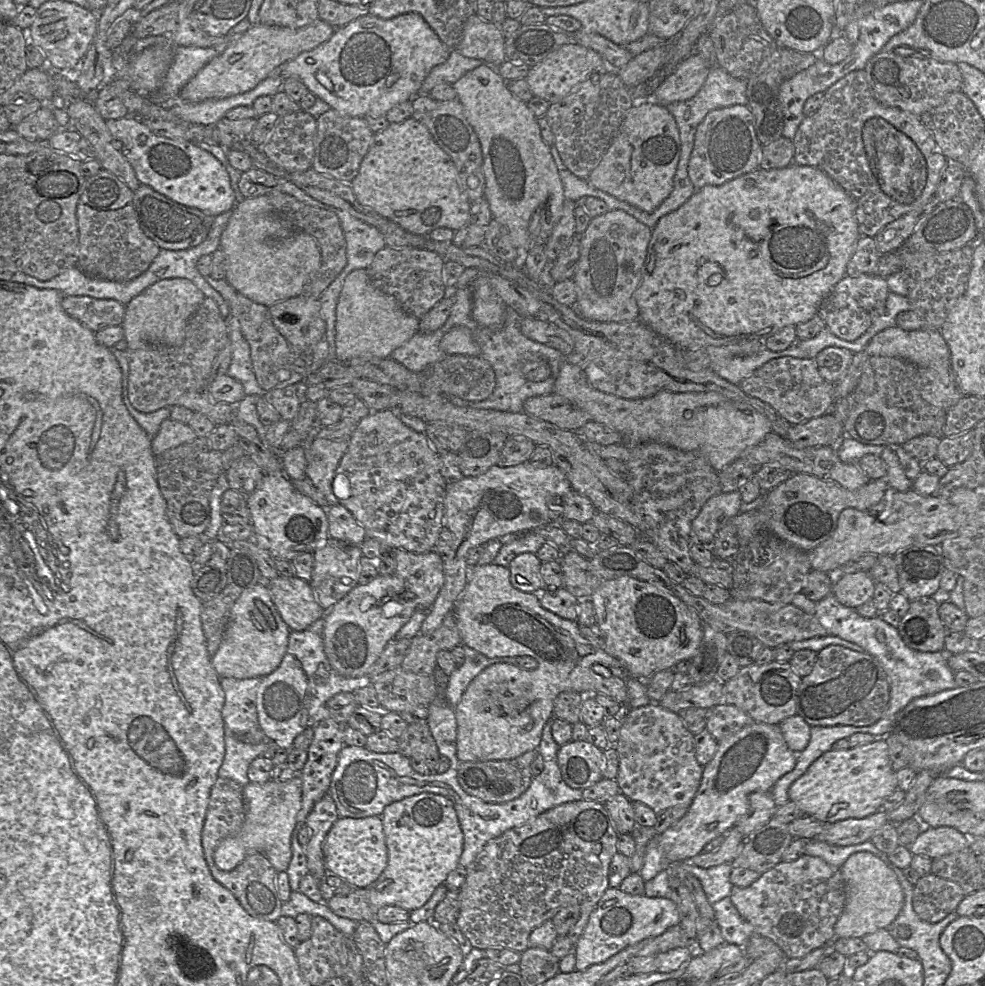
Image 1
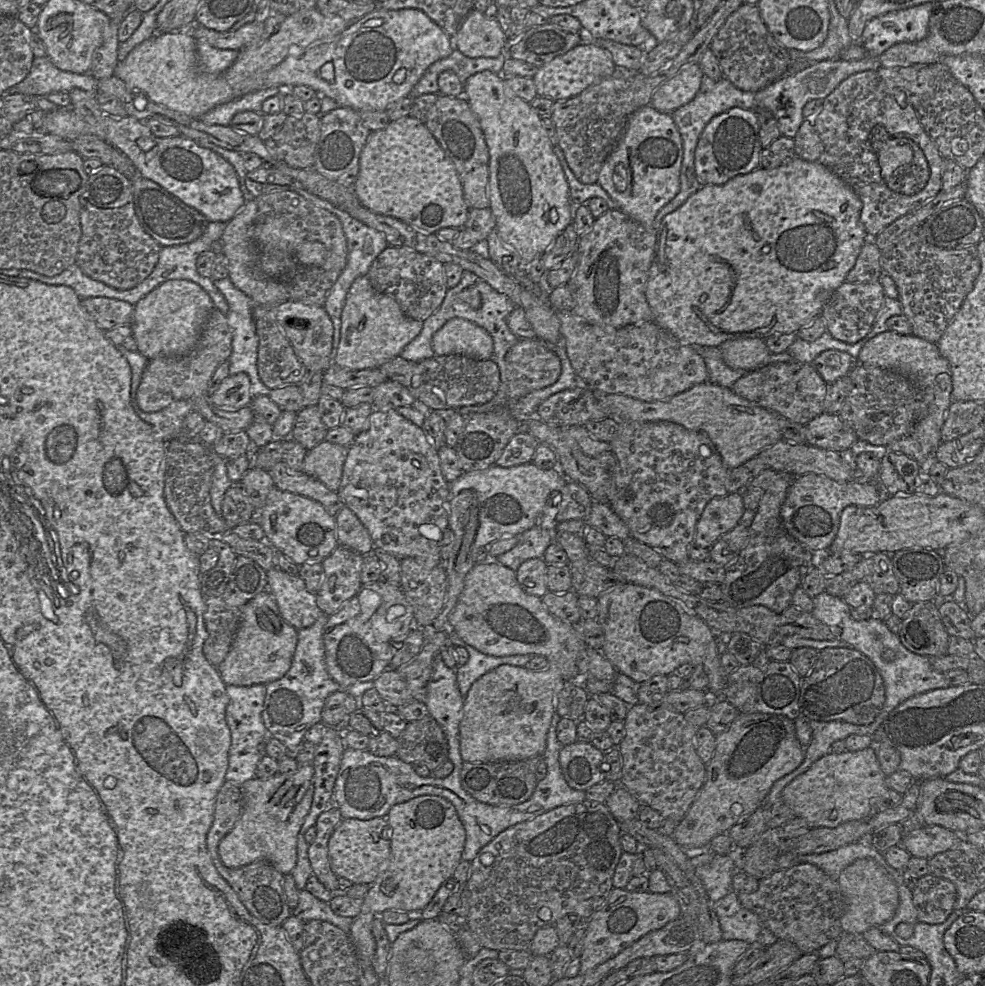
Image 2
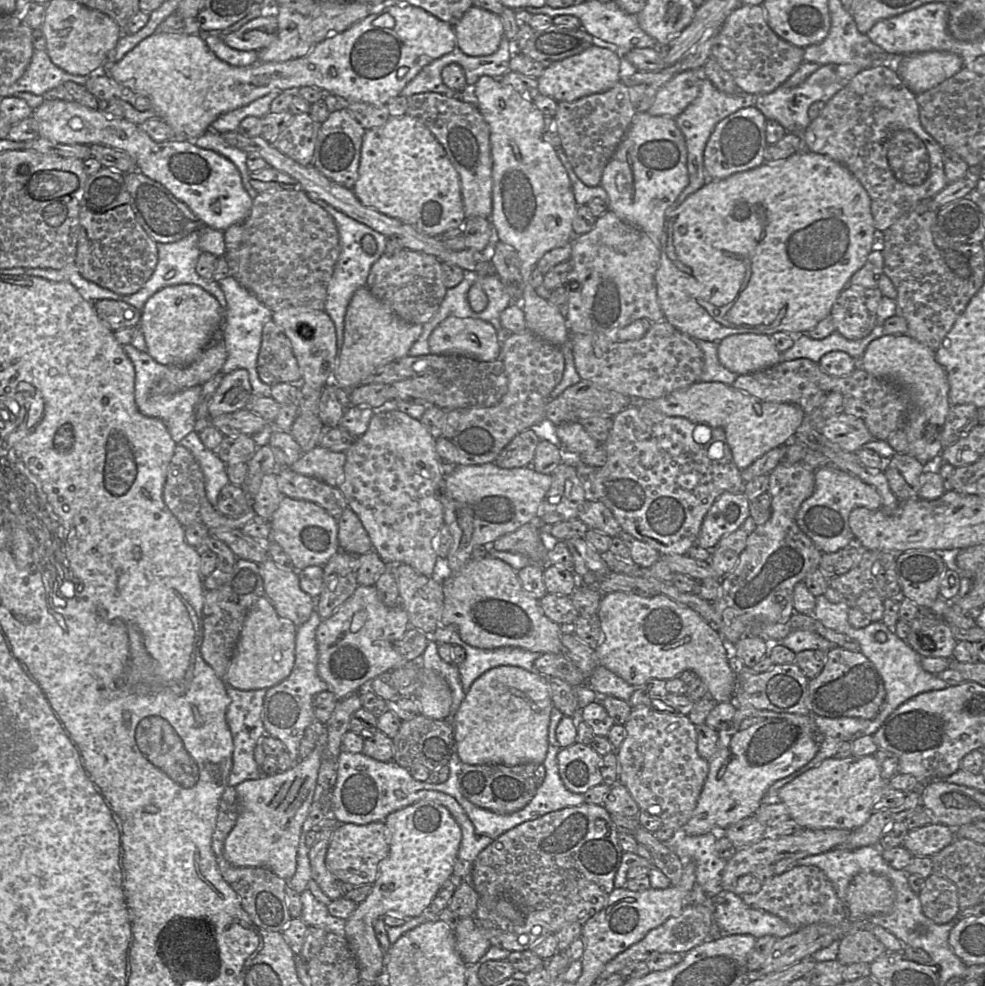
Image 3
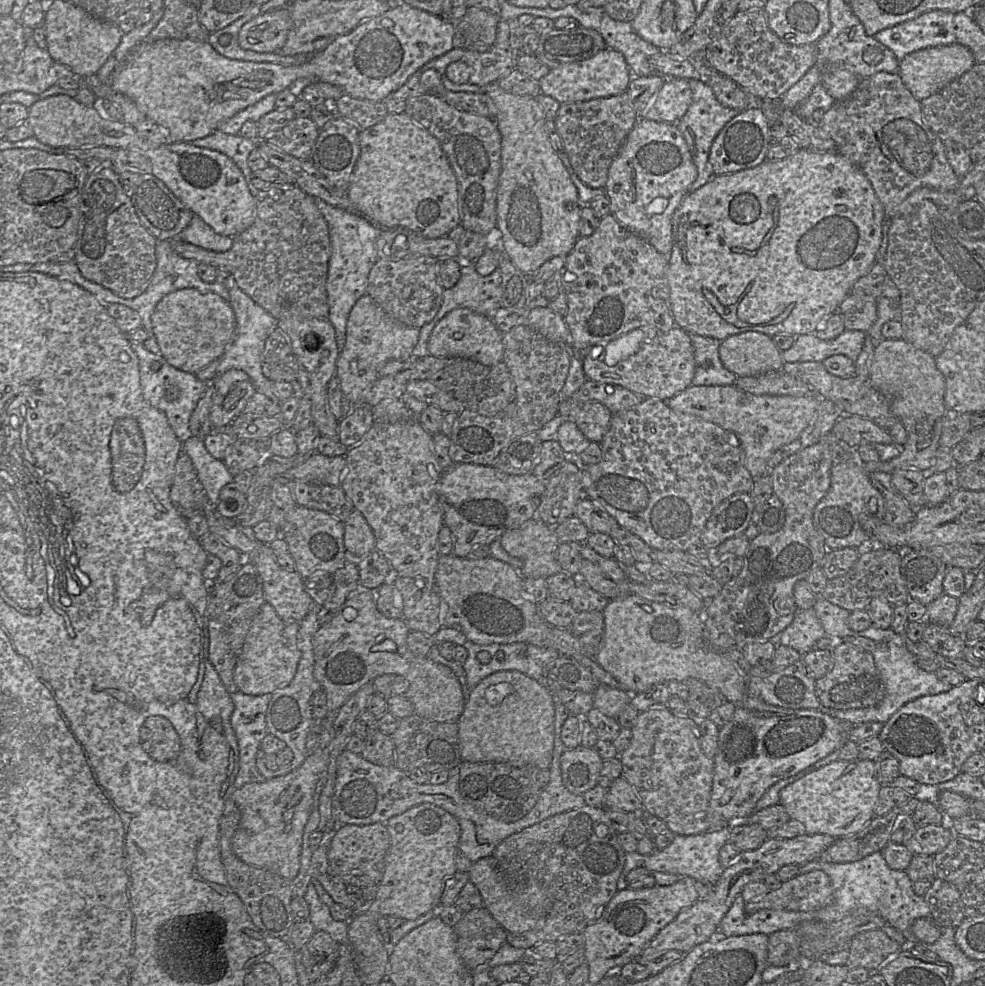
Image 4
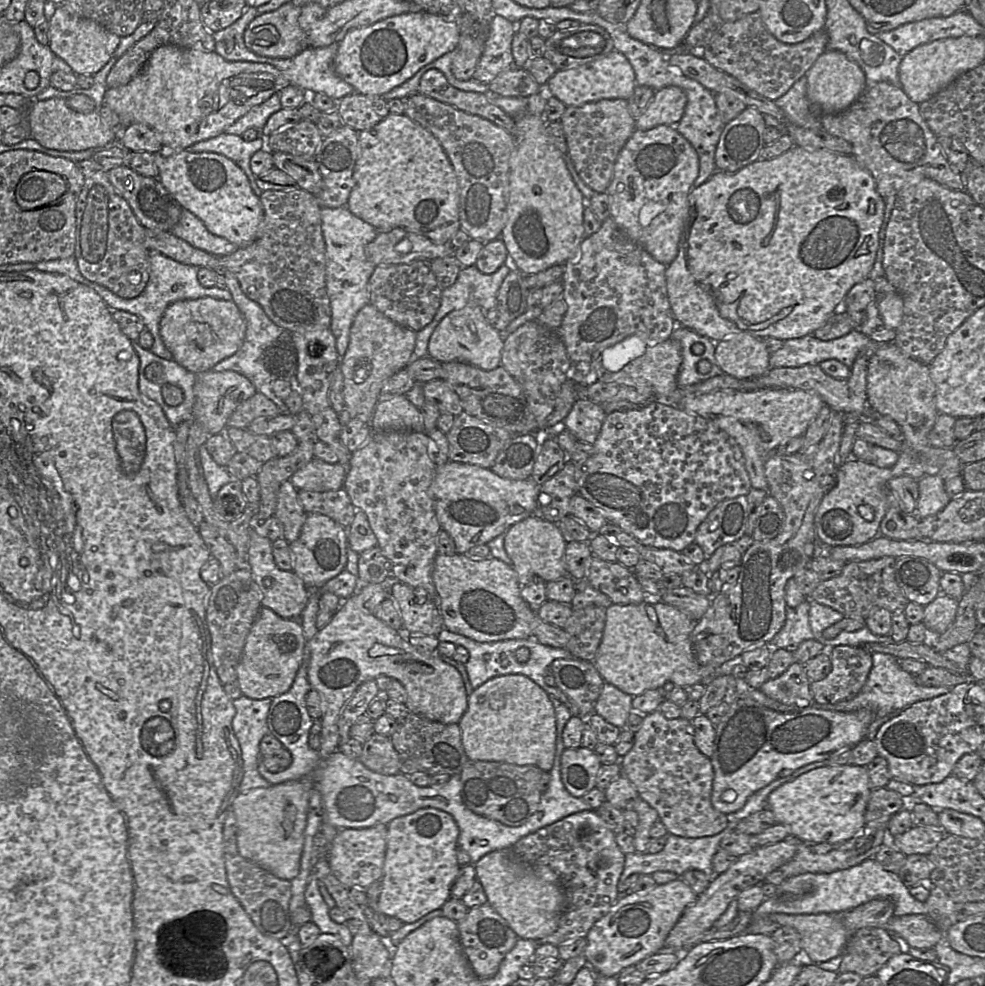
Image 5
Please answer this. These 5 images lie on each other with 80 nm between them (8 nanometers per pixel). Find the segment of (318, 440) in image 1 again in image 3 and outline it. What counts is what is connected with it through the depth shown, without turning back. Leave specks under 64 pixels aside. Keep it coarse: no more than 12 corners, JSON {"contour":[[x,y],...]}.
{"contour":[[318,444],[289,468],[338,487],[345,452]]}

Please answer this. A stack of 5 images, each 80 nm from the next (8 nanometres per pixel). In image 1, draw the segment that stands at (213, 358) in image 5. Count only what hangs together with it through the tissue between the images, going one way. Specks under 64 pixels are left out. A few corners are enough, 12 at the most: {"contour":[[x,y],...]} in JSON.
{"contour":[[164,279],[125,307],[127,350],[181,345],[205,297]]}

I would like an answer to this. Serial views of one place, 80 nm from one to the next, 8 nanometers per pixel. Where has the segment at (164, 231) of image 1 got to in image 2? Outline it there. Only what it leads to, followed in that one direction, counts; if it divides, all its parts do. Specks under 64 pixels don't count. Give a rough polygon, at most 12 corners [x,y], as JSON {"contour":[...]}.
{"contour":[[150,179],[131,181],[140,225],[160,246],[209,221]]}

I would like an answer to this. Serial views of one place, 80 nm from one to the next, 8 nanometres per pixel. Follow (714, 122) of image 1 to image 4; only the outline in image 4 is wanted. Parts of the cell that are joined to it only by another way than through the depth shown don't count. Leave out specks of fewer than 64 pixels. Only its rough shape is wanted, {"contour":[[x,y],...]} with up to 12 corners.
{"contour":[[759,106],[732,118],[716,136],[715,175],[766,160],[769,122]]}

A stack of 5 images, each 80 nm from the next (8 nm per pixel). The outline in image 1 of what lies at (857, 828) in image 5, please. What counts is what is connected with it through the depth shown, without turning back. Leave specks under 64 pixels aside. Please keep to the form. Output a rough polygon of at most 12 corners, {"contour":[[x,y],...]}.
{"contour":[[887,742],[825,752],[790,786],[804,815],[874,814],[896,789]]}

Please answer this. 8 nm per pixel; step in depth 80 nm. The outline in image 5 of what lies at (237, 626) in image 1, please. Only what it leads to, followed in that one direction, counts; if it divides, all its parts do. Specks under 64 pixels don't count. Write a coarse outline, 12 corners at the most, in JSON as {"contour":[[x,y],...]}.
{"contour":[[261,607],[237,678],[242,695],[287,692],[306,640],[297,619]]}

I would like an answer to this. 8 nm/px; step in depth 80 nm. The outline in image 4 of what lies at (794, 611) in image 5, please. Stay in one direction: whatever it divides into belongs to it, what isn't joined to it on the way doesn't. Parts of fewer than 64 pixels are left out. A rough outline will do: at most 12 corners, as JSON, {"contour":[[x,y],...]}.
{"contour":[[812,608],[776,635],[801,655],[827,635]]}

